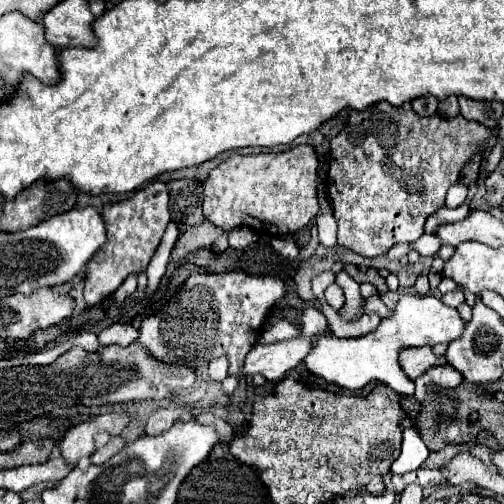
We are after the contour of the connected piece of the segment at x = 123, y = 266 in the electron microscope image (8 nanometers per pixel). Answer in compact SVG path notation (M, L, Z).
M152 182L138 190L132 198L120 204L108 204L102 210L102 220L108 232L108 244L88 262L86 266L86 286L84 298L88 306L98 306L114 294L114 290L126 280L130 272L146 270L150 258L154 256L160 238L170 224L170 208L168 208L168 192L162 182Z

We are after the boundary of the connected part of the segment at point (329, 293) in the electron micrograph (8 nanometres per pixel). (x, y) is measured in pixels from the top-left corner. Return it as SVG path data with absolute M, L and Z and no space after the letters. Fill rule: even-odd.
M332 284L332 286L328 286L326 292L324 292L324 300L326 300L326 304L332 306L334 310L340 310L342 304L344 304L344 294L342 294L342 290L340 290L336 284Z

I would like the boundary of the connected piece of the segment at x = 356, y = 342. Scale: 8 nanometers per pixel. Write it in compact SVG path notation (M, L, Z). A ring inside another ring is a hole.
M406 294L400 298L394 314L384 318L380 326L362 336L362 338L320 338L318 346L306 356L306 368L326 378L328 382L336 382L342 388L358 390L364 388L368 382L384 382L396 394L414 396L414 382L406 374L396 374L396 354L408 346L436 346L436 344L450 344L462 336L466 322L460 318L456 308L446 306L442 300L434 296L418 296Z

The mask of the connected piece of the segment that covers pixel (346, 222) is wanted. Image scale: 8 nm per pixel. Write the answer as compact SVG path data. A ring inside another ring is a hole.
M378 102L362 112L352 110L344 130L330 140L326 188L338 220L338 244L362 256L380 256L396 242L416 242L424 234L426 218L446 206L446 192L458 184L462 168L478 154L482 160L486 158L490 136L490 128L464 116L442 118L436 114L422 118L408 102L398 108Z

